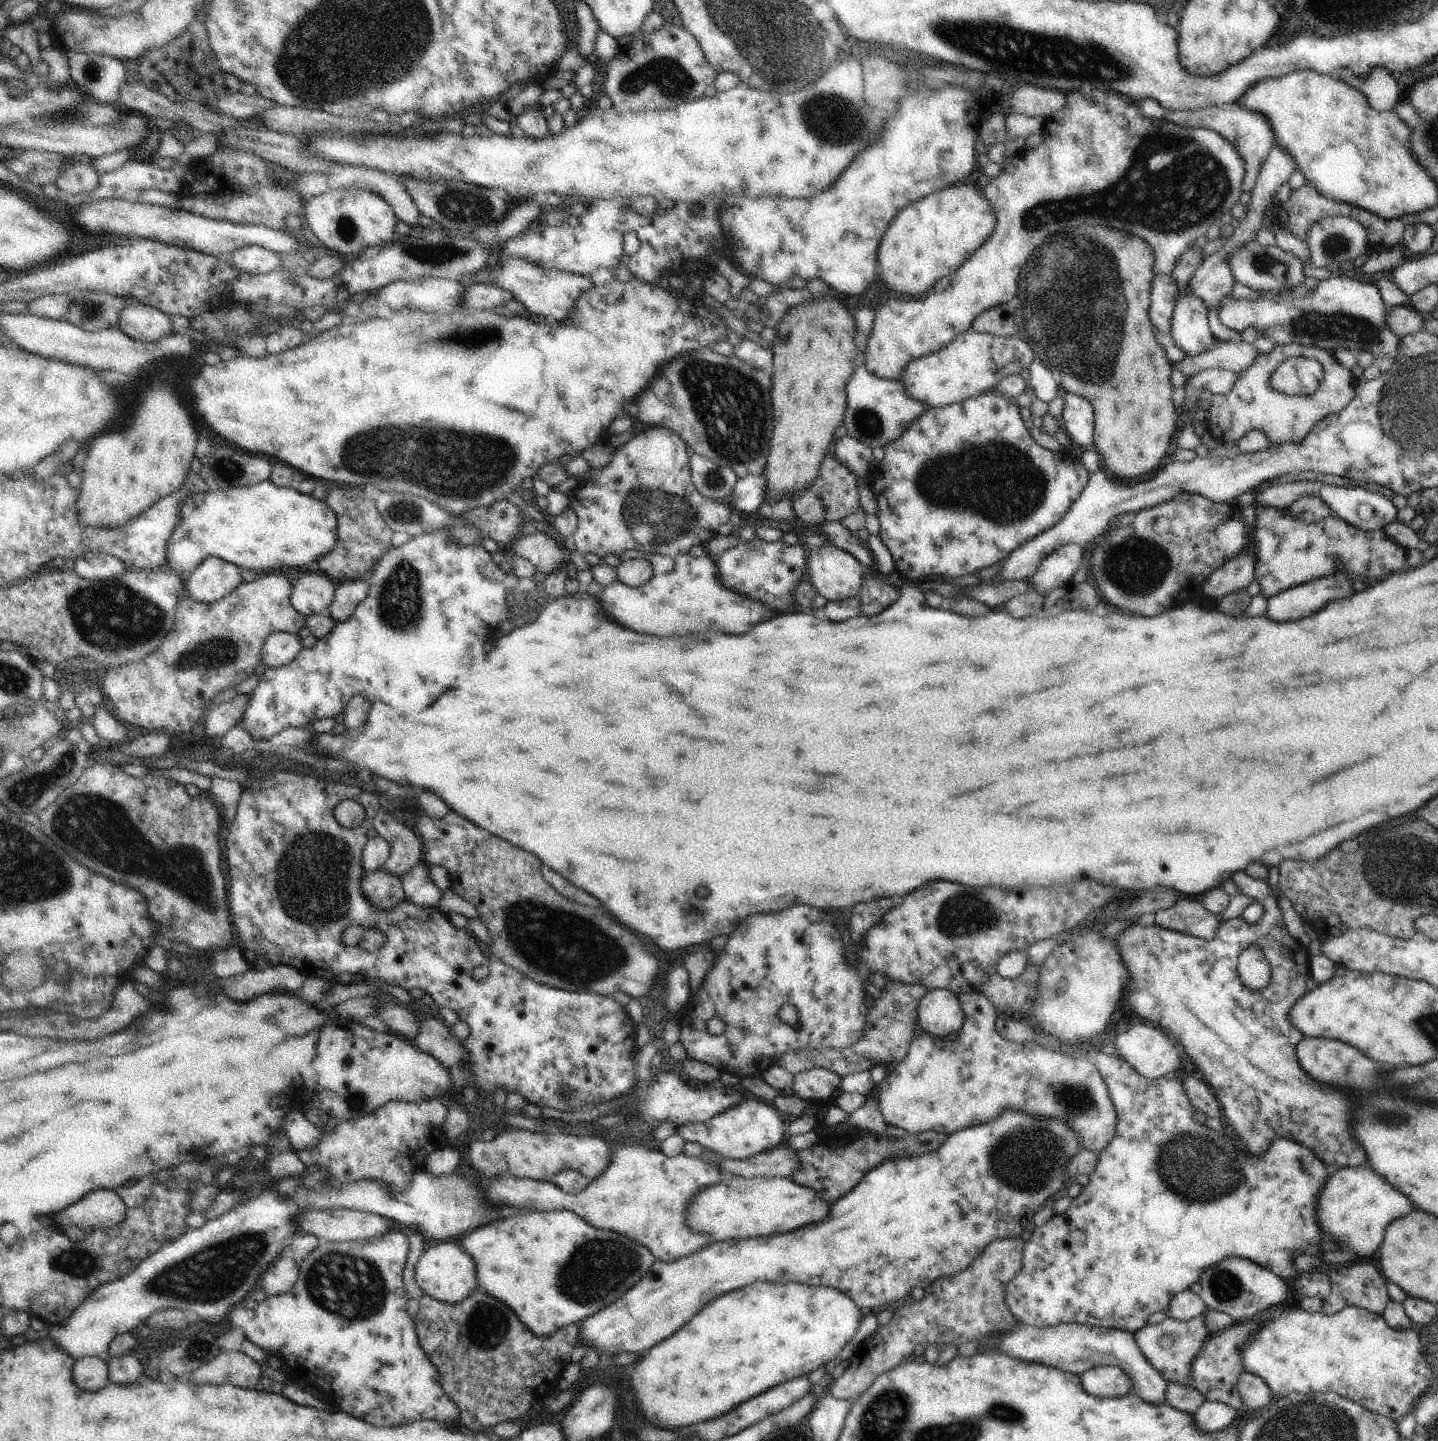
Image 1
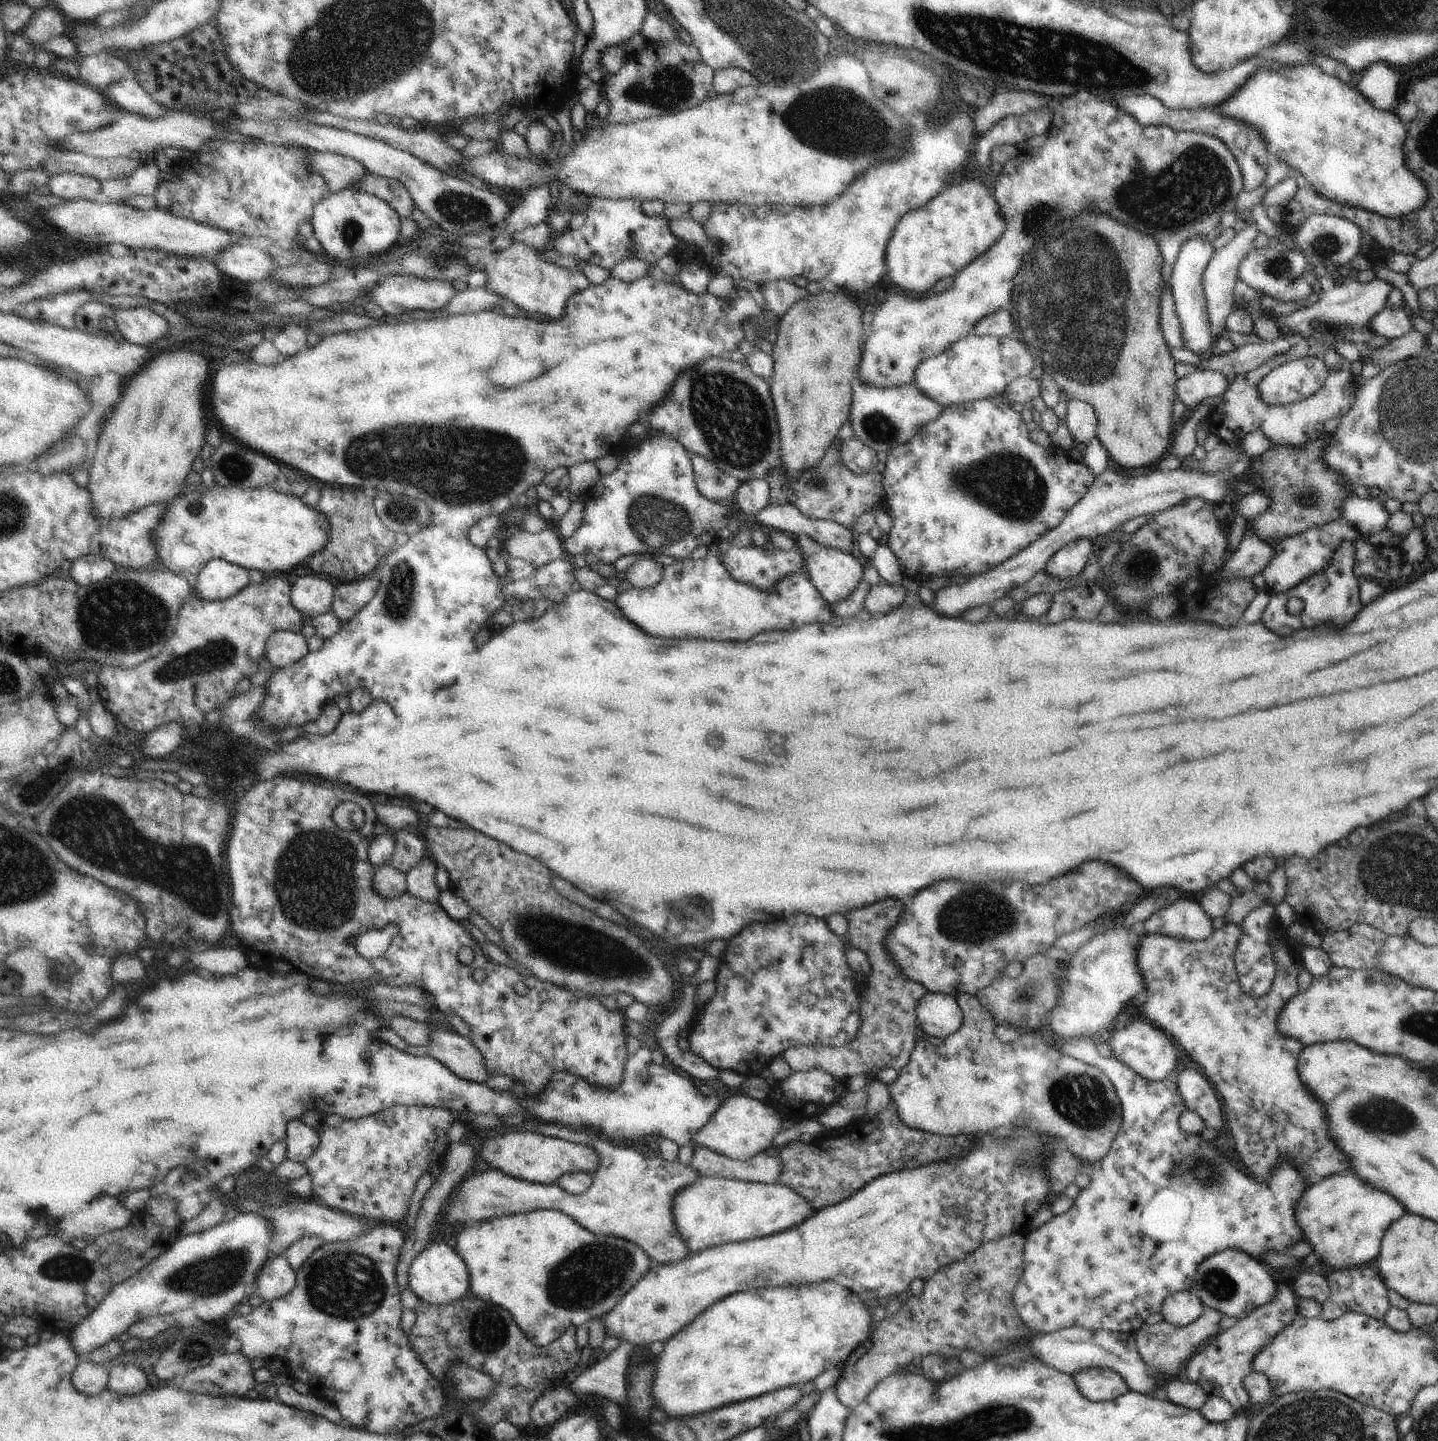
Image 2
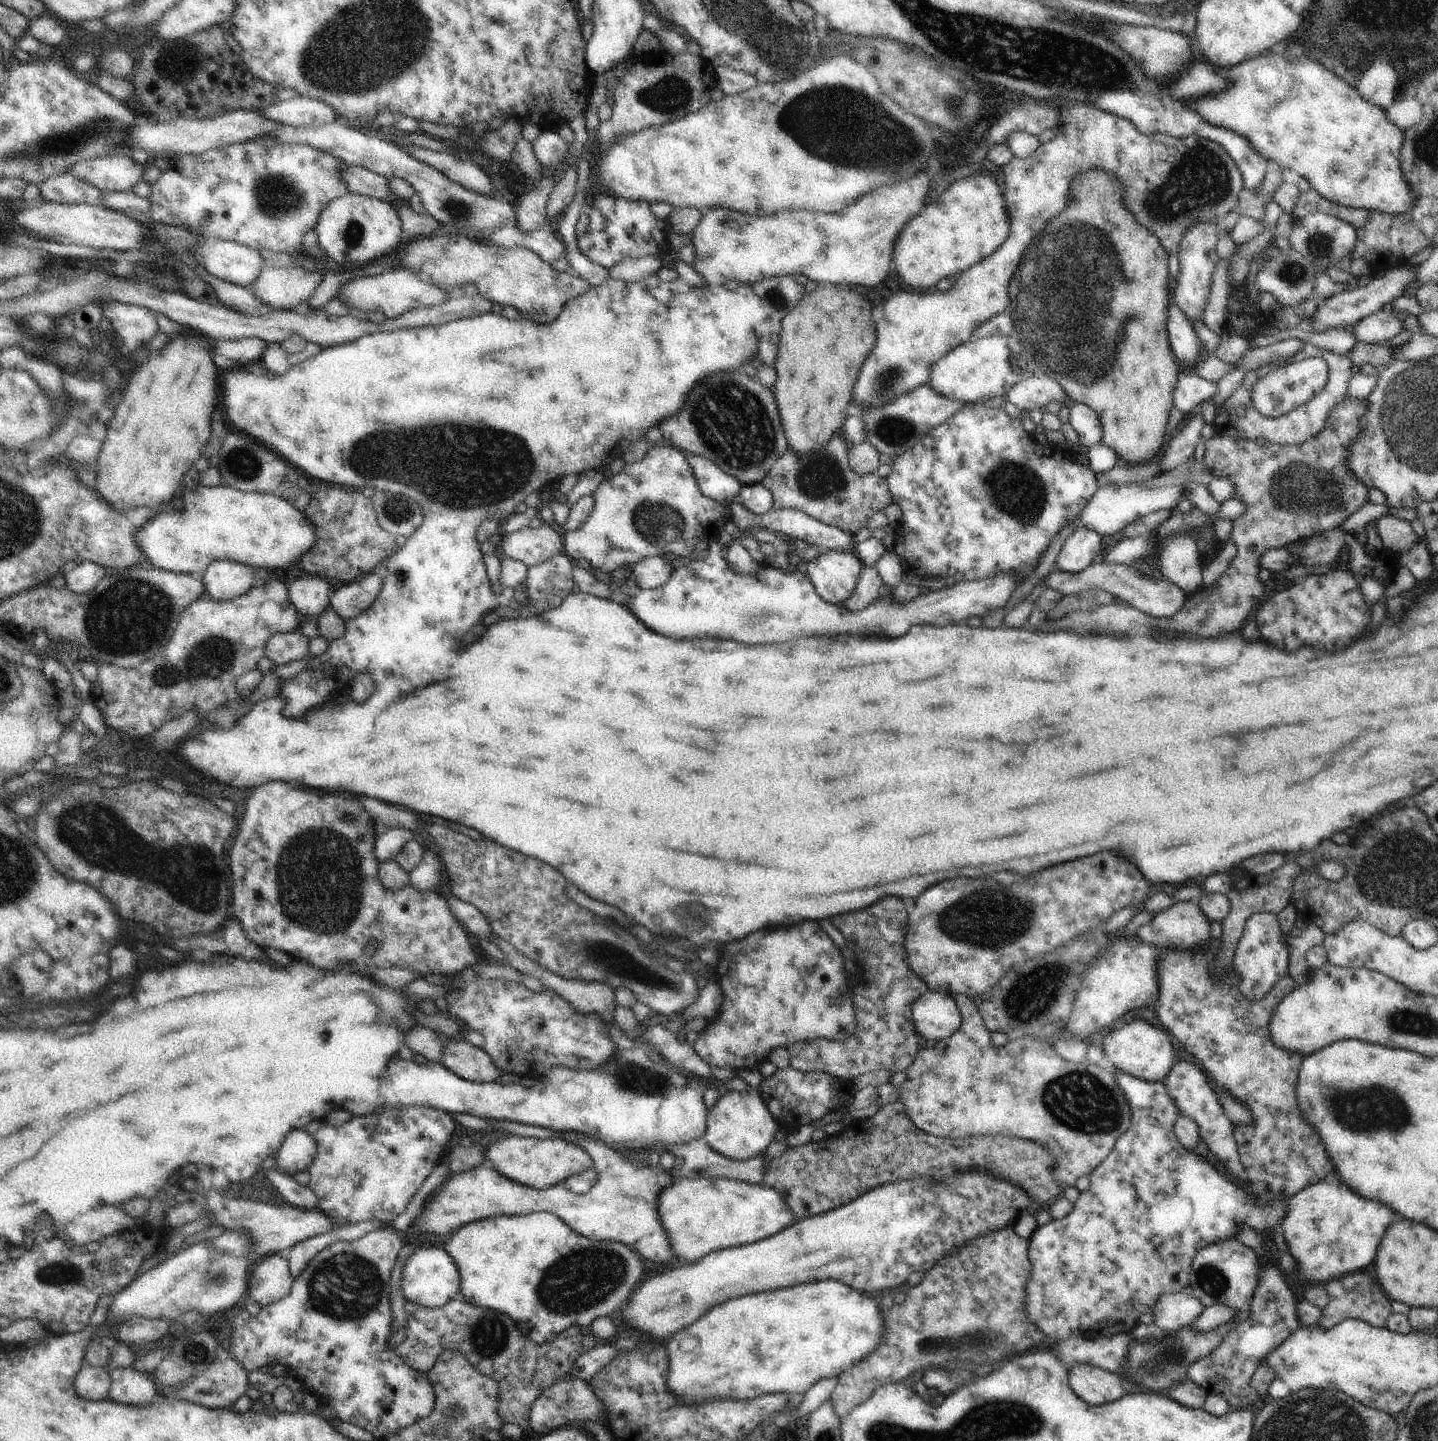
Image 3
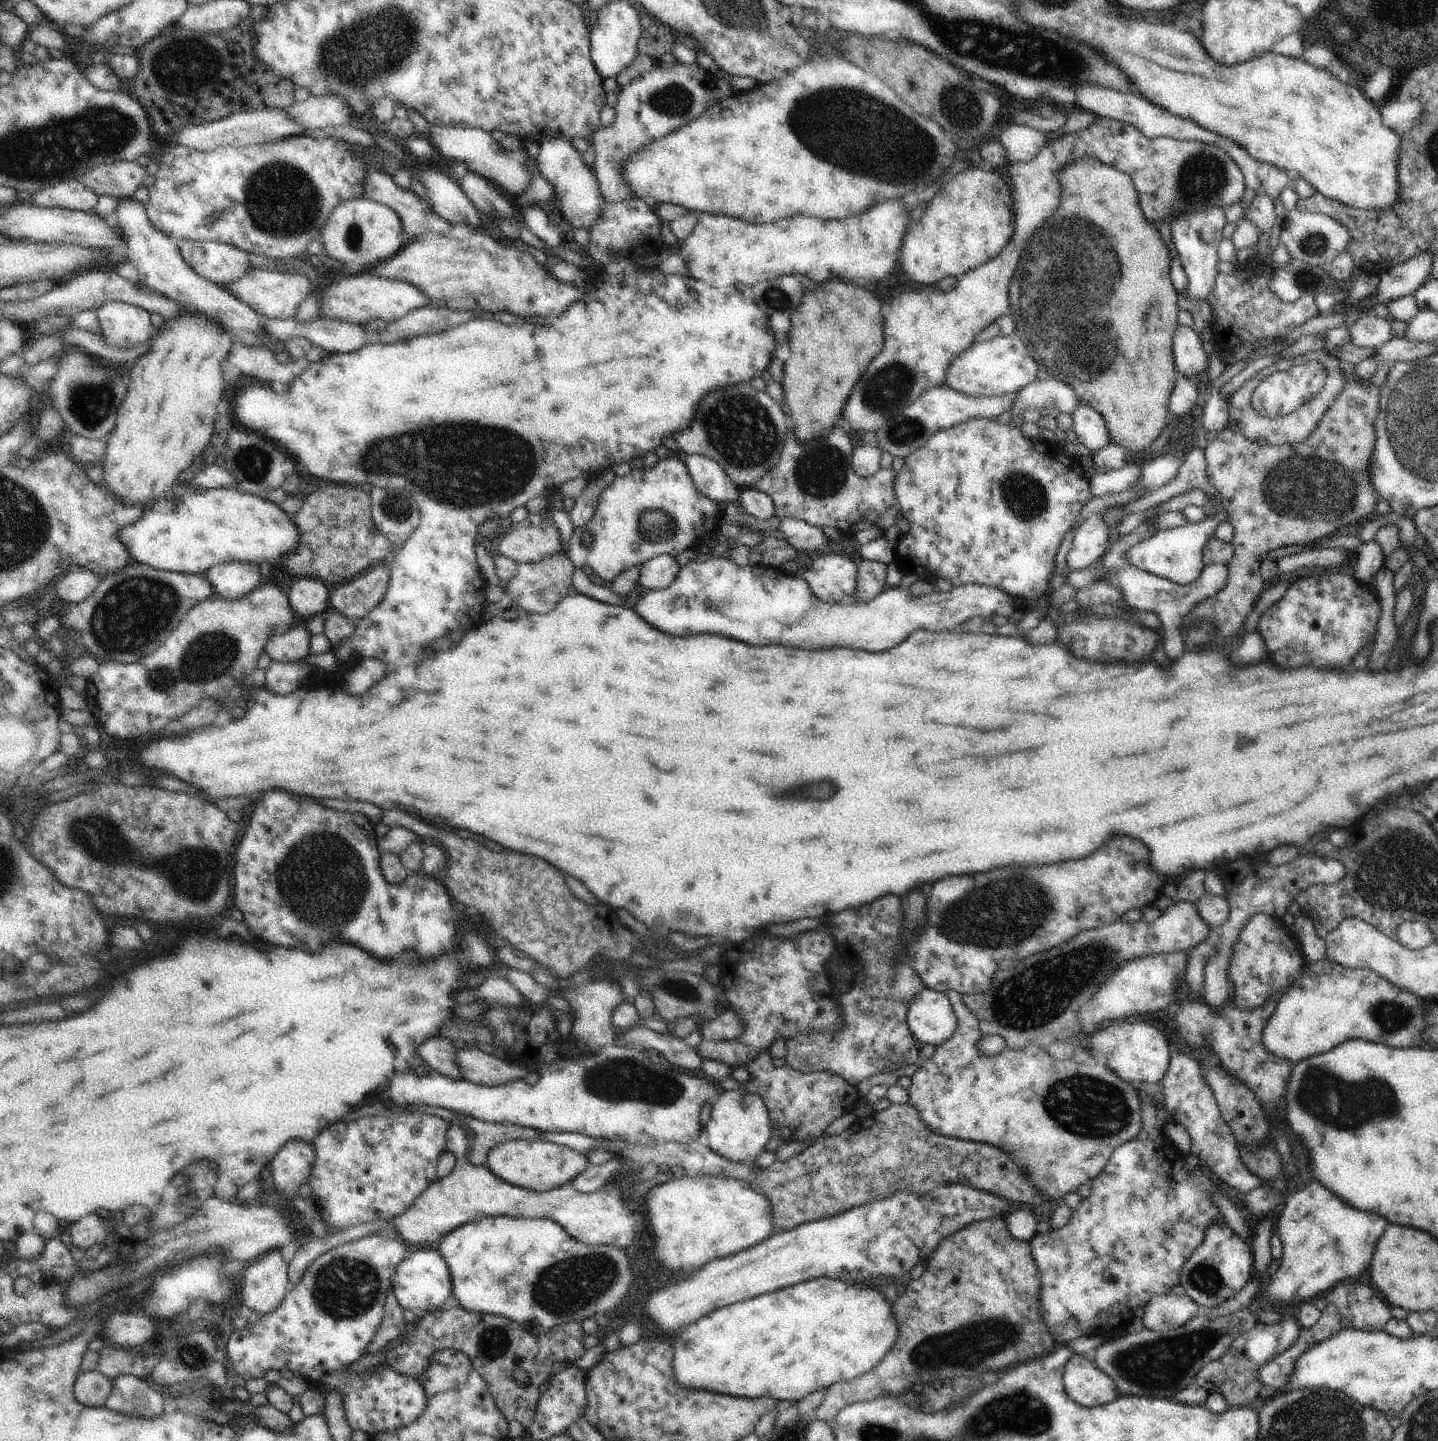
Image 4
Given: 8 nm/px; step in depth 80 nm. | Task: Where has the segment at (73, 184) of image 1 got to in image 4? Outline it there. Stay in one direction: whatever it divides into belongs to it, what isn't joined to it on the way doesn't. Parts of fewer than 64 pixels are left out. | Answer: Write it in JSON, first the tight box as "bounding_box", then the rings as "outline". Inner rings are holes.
{"bounding_box":[32,180,98,210],"outline":[[[64,180],[32,195],[34,206],[42,208],[68,208],[68,210],[93,210],[98,203],[96,192],[86,188],[81,180]]]}

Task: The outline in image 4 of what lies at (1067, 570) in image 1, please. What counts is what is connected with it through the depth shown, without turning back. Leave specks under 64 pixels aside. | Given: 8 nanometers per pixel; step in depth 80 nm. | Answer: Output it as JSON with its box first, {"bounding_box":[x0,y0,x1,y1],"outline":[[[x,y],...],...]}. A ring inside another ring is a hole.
{"bounding_box":[1067,513,1113,570],"outline":[[[1093,513],[1079,526],[1072,547],[1067,555],[1067,564],[1074,570],[1088,568],[1108,551],[1113,538],[1102,513]]]}

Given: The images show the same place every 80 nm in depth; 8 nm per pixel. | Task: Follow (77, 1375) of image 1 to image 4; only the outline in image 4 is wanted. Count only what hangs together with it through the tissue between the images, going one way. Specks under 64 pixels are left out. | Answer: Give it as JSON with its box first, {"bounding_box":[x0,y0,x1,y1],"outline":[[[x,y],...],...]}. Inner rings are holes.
{"bounding_box":[74,1371,113,1406],"outline":[[[98,1371],[79,1373],[74,1386],[74,1398],[84,1406],[104,1406],[113,1382]]]}

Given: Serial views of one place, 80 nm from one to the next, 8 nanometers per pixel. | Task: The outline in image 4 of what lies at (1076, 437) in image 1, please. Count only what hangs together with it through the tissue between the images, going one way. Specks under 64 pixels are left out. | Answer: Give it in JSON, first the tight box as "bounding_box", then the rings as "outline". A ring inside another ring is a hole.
{"bounding_box":[1071,403,1112,454],"outline":[[[1080,403],[1071,417],[1073,418],[1073,431],[1079,443],[1091,450],[1092,454],[1112,443],[1106,418],[1086,403]]]}

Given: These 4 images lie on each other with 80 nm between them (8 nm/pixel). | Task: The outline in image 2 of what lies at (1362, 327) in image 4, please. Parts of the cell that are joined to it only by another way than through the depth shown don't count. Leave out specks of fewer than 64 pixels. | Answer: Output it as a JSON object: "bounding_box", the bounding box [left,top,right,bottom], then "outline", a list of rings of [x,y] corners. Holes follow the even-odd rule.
{"bounding_box":[1370,306,1412,341],"outline":[[[1404,306],[1399,308],[1384,307],[1370,322],[1370,328],[1377,339],[1391,341],[1412,330],[1411,312]]]}

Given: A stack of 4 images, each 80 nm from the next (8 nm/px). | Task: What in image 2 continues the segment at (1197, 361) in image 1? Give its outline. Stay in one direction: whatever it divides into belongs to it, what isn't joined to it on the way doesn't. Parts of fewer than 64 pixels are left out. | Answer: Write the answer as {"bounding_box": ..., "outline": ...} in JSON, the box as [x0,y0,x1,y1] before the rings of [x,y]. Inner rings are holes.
{"bounding_box":[1198,336,1292,375],"outline":[[[1286,336],[1260,344],[1246,343],[1231,351],[1228,355],[1211,358],[1207,362],[1204,359],[1198,364],[1198,367],[1204,370],[1218,371],[1226,375],[1243,375],[1277,356],[1286,354],[1291,346],[1292,339]]]}

